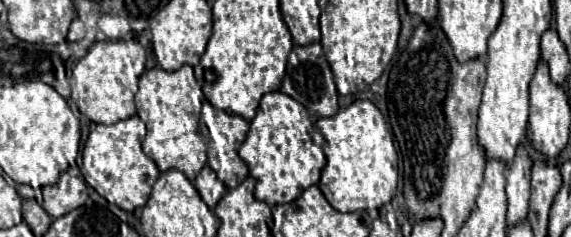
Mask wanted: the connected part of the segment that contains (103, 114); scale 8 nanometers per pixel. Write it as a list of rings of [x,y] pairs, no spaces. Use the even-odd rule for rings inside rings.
[[[137,39],[121,41],[97,41],[89,53],[79,59],[72,71],[71,97],[79,111],[95,123],[113,125],[117,121],[135,115],[133,97],[137,93],[137,81],[145,71],[145,49]]]

